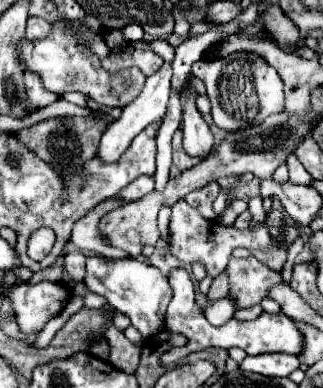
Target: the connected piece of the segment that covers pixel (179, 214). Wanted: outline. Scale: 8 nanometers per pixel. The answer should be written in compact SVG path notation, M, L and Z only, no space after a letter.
M180 200L178 204L172 206L172 216L170 216L170 224L168 224L168 238L170 238L168 252L172 256L176 256L184 264L194 264L194 262L204 264L206 274L210 278L216 278L218 274L222 274L226 270L226 264L230 260L230 252L234 248L248 248L262 264L266 264L274 272L282 272L284 262L286 262L286 250L280 250L272 244L264 222L256 230L248 230L248 228L238 230L234 226L222 226L218 222L210 222L210 220L202 218L184 200Z

